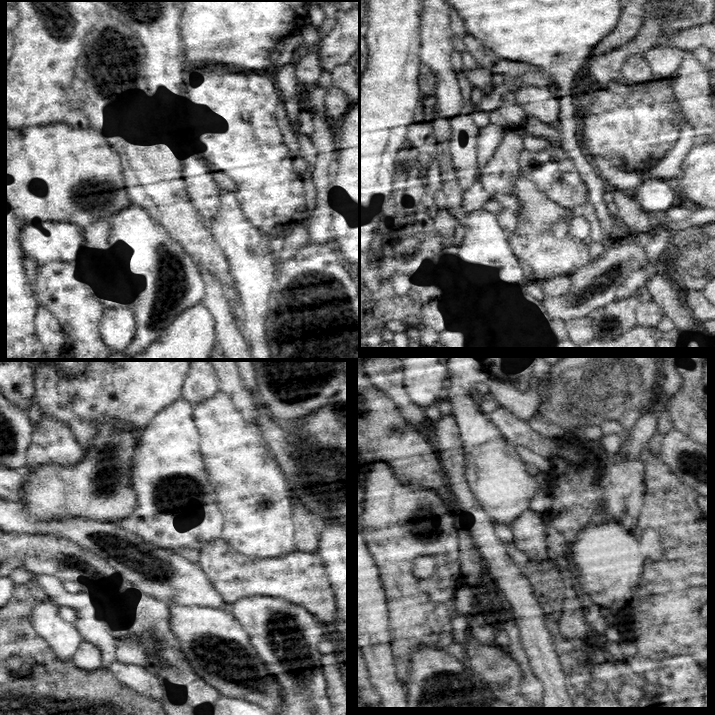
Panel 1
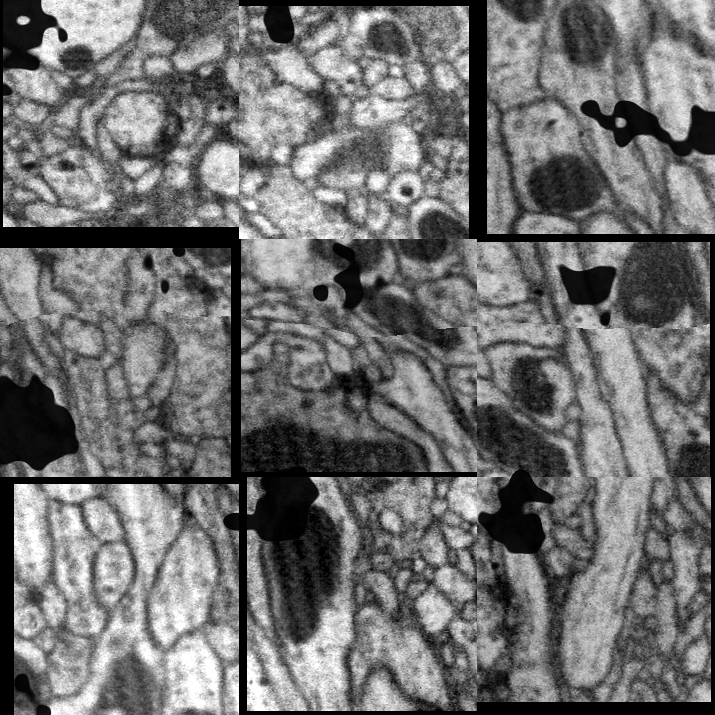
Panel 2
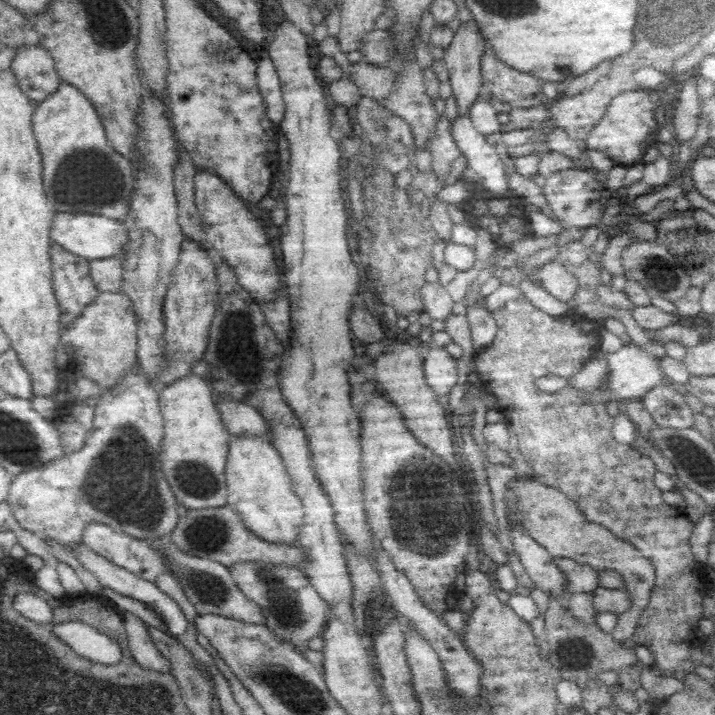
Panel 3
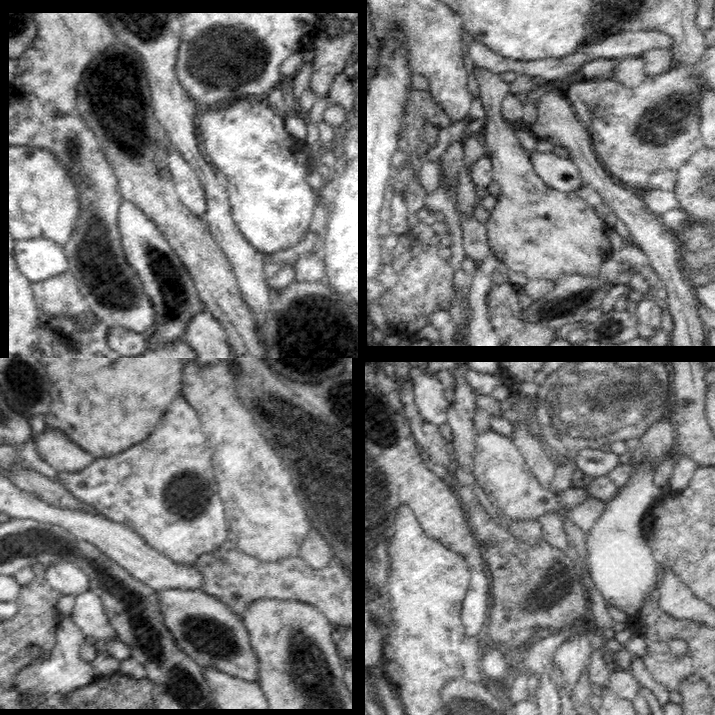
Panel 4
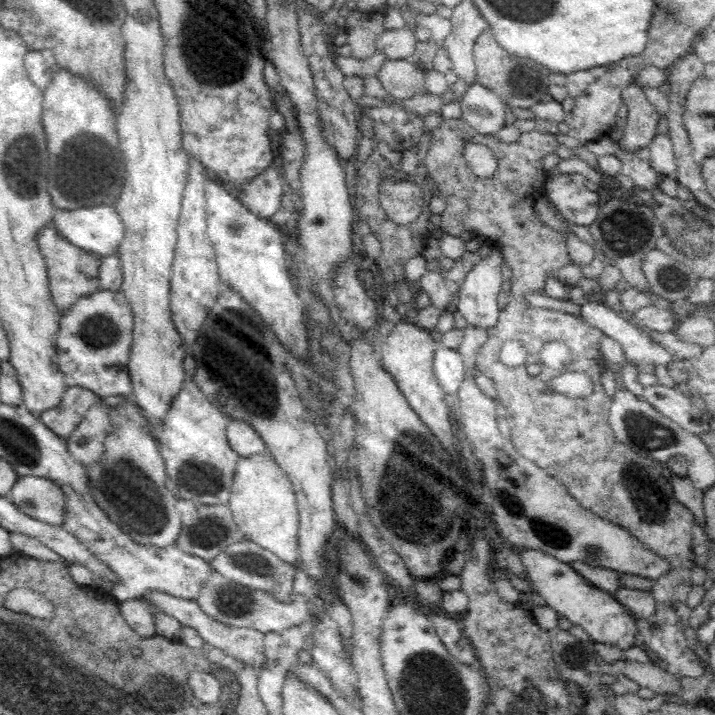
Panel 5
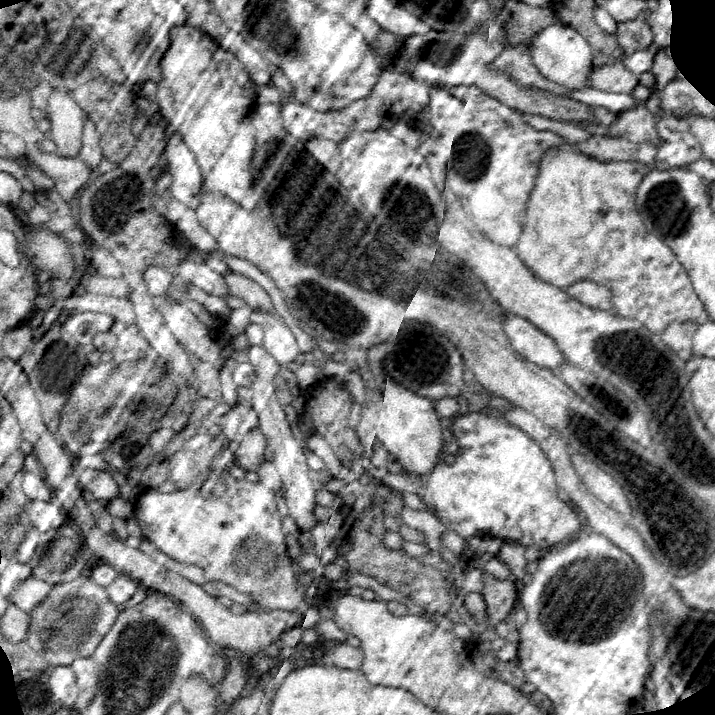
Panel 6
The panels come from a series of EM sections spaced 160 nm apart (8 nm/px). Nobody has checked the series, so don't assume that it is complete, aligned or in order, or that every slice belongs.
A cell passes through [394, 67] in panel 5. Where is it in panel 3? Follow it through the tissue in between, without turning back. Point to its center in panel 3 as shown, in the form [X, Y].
[375, 82]

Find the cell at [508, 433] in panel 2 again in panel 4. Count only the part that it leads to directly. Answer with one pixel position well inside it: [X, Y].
[205, 629]

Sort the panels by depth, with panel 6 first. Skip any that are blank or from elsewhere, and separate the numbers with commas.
6, 4, 1, 2, 3, 5

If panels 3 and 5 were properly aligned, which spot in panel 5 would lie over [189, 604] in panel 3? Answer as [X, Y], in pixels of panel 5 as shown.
[189, 604]

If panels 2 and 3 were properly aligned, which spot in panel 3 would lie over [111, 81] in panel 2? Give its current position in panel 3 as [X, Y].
[595, 93]

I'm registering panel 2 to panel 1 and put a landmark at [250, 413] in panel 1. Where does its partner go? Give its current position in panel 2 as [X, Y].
[260, 643]

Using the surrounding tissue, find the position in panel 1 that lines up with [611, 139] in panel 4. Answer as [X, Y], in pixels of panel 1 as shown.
[605, 140]

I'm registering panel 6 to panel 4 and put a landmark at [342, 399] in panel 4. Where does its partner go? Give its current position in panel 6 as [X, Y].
[349, 320]

